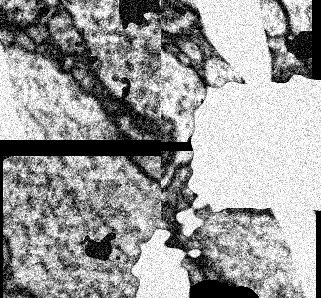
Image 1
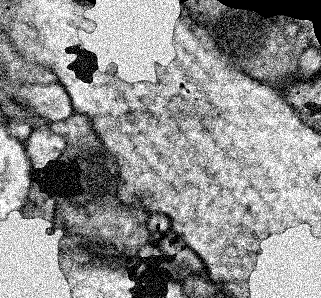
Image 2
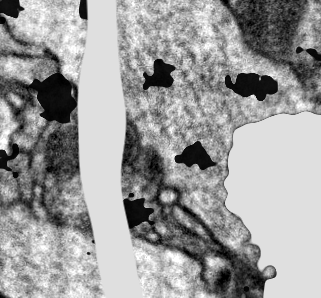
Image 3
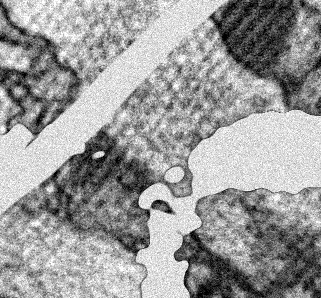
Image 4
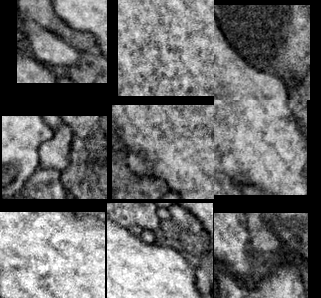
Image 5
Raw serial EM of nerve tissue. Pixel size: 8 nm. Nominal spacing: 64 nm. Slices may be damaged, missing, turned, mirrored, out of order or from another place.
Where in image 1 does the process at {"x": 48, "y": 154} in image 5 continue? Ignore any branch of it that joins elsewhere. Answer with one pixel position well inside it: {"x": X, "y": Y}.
{"x": 223, "y": 75}

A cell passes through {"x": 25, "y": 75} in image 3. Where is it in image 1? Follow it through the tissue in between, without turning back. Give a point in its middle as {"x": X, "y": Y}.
{"x": 272, "y": 18}

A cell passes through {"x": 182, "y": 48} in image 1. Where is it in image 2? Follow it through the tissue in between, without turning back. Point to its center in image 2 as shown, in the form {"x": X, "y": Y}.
{"x": 11, "y": 109}

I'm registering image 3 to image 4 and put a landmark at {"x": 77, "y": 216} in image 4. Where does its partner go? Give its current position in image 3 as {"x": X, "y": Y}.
{"x": 51, "y": 205}

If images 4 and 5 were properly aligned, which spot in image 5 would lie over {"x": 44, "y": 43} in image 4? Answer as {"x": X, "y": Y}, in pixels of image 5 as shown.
{"x": 90, "y": 35}

